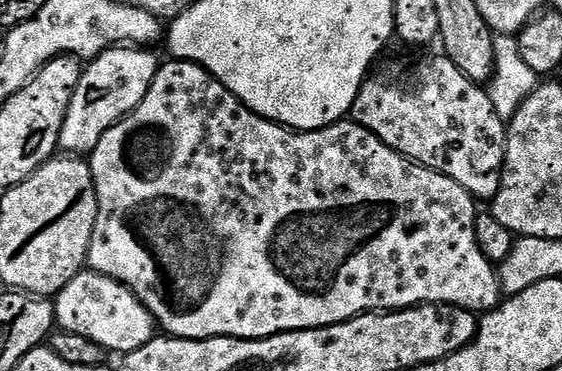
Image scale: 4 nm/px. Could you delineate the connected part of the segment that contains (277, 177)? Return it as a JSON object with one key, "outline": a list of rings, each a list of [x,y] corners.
{"outline":[[[174,59],[168,60],[168,62],[168,65],[167,62],[160,64],[145,99],[141,99],[141,103],[137,103],[137,107],[132,113],[122,117],[113,127],[109,127],[109,131],[105,131],[105,135],[101,135],[101,143],[97,143],[95,150],[89,154],[89,164],[97,191],[97,207],[99,210],[93,227],[93,239],[87,252],[87,265],[94,272],[129,287],[133,291],[133,295],[137,295],[140,303],[150,311],[155,319],[156,326],[164,334],[185,341],[203,341],[206,337],[240,337],[243,341],[260,341],[262,337],[276,337],[279,333],[296,333],[299,329],[329,327],[359,317],[362,313],[412,309],[415,305],[456,305],[462,309],[470,309],[476,315],[488,313],[489,310],[495,309],[499,305],[501,300],[499,274],[496,266],[492,265],[489,259],[485,259],[485,255],[481,255],[481,247],[477,247],[477,235],[473,235],[477,201],[476,198],[465,191],[465,187],[461,187],[461,183],[401,156],[397,151],[393,151],[393,147],[381,143],[381,139],[377,139],[377,135],[373,135],[371,129],[356,125],[350,119],[336,121],[333,125],[326,125],[324,129],[308,129],[306,131],[289,129],[286,125],[279,125],[276,121],[270,121],[261,115],[257,115],[244,101],[237,99],[237,95],[233,95],[233,91],[229,91],[209,70],[202,69],[200,65],[195,65],[191,61],[176,61]]]}

